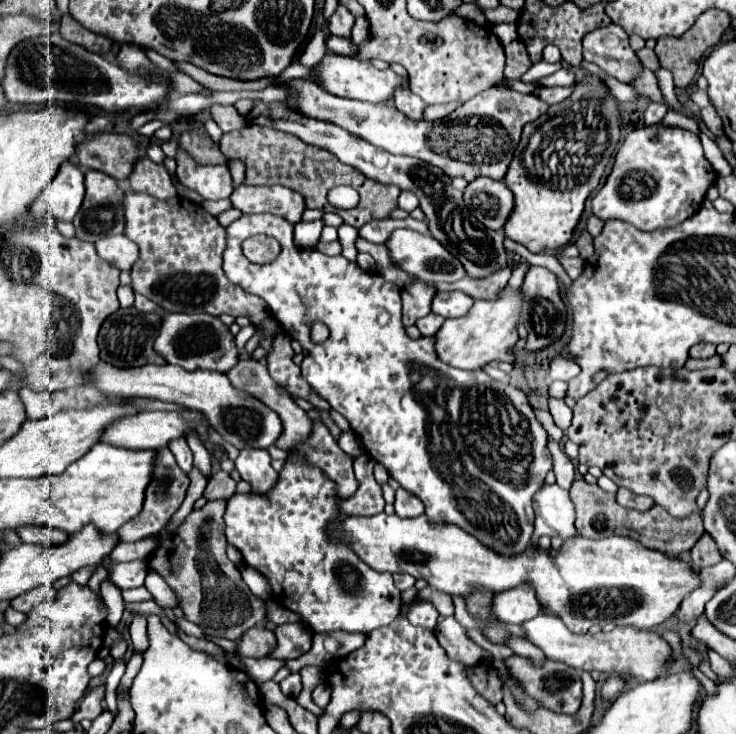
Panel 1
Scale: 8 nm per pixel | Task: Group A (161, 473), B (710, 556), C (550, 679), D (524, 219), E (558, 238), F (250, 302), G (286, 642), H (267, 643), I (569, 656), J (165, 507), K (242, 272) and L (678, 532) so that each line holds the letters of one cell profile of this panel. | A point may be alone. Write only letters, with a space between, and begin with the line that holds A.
A J
B
C
D E
F
G
H
I
K
L

